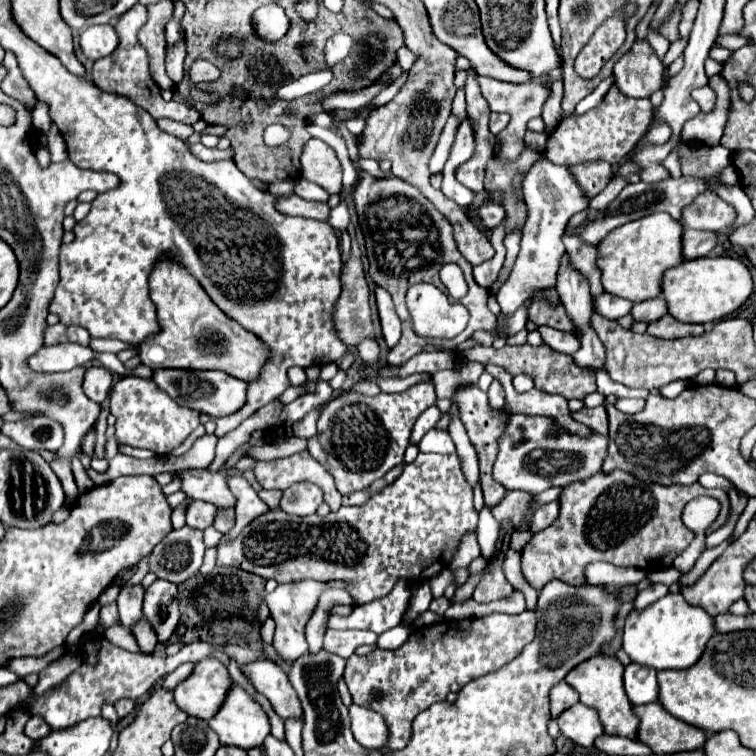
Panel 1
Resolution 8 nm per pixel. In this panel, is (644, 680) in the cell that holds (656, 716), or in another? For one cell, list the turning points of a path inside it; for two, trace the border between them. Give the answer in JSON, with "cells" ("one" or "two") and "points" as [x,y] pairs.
{"cells":"two","points":[[633,707],[641,706],[644,704],[656,703],[657,701],[659,701]]}

